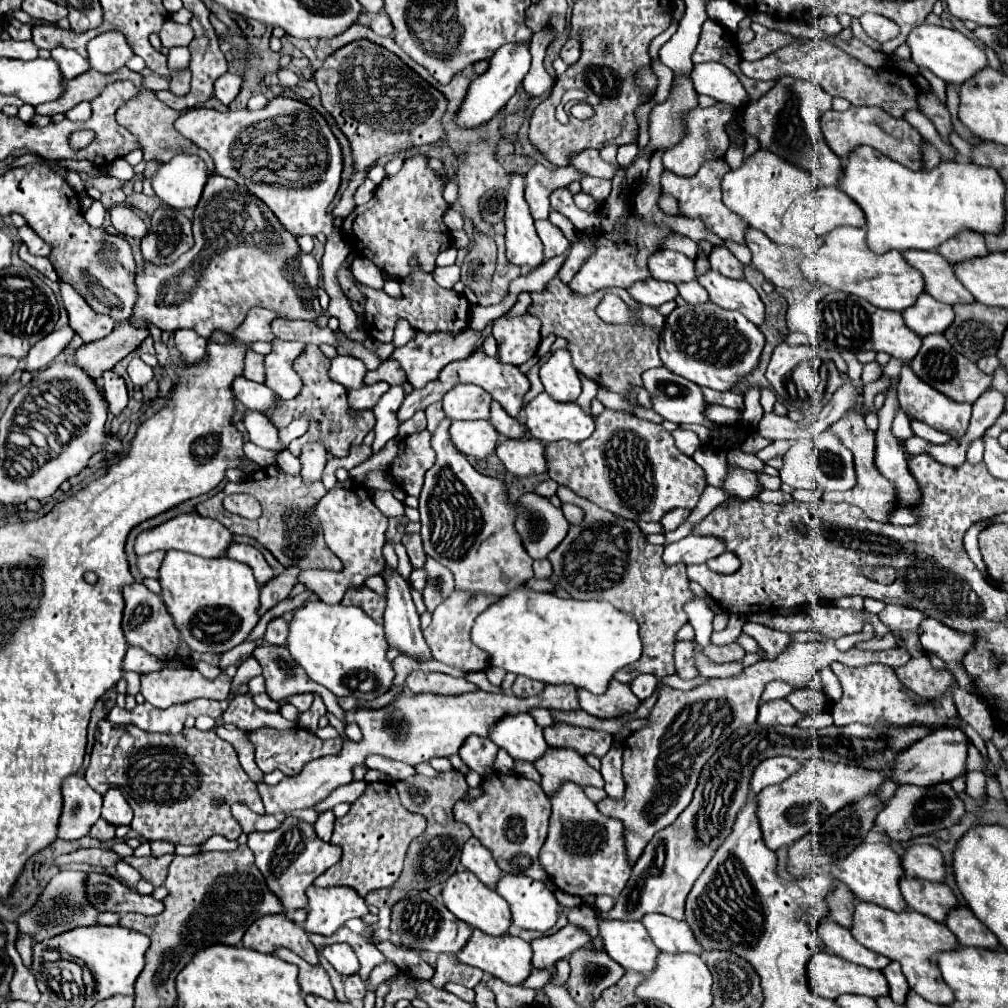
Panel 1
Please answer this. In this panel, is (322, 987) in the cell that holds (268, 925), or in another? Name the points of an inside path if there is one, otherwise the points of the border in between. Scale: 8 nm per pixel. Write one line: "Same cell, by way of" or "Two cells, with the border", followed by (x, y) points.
Two cells, with the border (275, 955), (279, 948), (288, 948), (291, 952), (294, 952), (294, 955), (300, 956), (305, 960), (306, 963), (319, 965)

